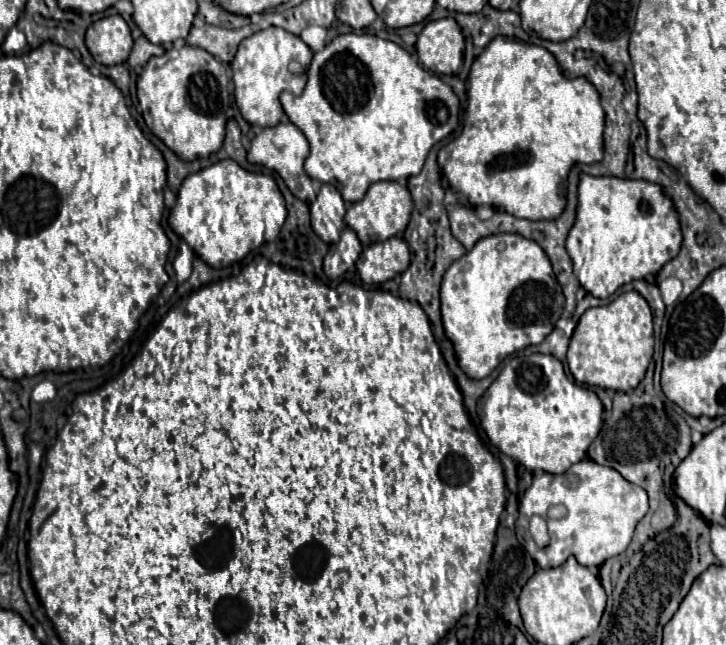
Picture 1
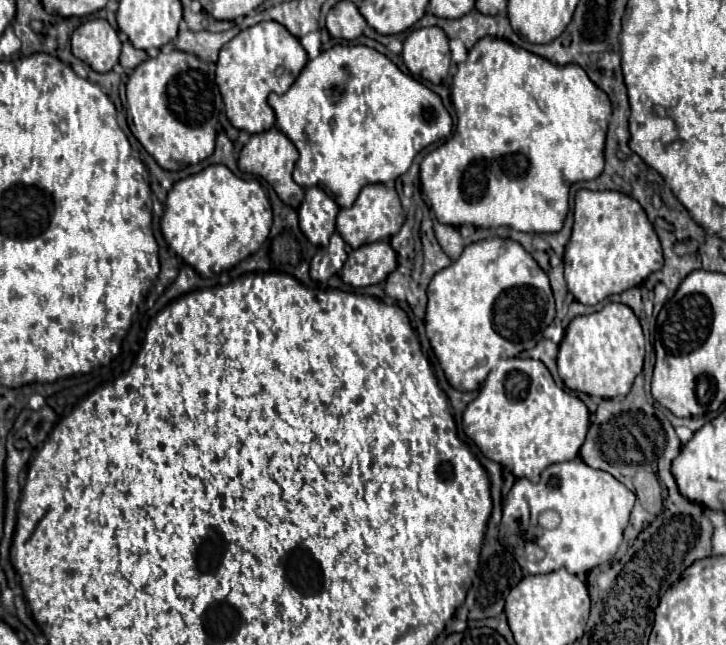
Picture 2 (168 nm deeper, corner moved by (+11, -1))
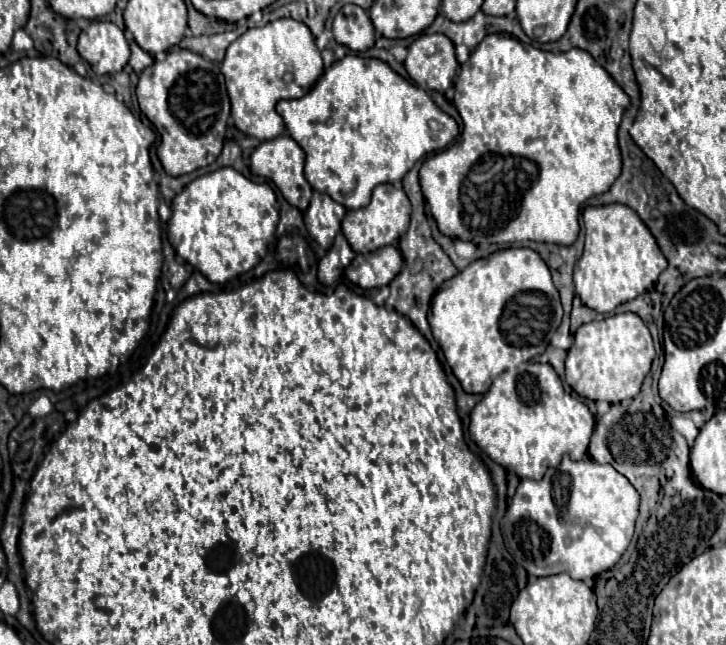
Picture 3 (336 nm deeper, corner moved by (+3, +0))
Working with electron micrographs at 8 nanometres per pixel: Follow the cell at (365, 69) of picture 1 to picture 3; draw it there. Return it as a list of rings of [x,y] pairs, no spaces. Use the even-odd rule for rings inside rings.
[[[349,54],[333,62],[323,70],[319,80],[305,96],[295,100],[281,100],[277,104],[277,112],[283,116],[289,136],[303,148],[307,156],[307,182],[349,210],[367,206],[375,186],[401,180],[419,158],[435,150],[445,150],[459,136],[457,122],[445,114],[425,90],[399,76],[379,58],[363,58],[357,54]]]

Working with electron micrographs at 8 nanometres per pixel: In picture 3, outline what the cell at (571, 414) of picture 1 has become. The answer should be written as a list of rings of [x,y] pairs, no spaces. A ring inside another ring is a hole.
[[[523,362],[521,366],[505,370],[487,390],[481,402],[471,410],[471,424],[469,434],[471,440],[497,464],[501,464],[505,470],[515,472],[519,478],[531,478],[541,480],[547,472],[547,468],[553,468],[561,462],[563,456],[569,456],[571,460],[583,460],[587,456],[587,446],[591,440],[595,428],[595,418],[589,412],[589,408],[567,394],[563,390],[563,384],[553,370],[551,364],[541,362]]]

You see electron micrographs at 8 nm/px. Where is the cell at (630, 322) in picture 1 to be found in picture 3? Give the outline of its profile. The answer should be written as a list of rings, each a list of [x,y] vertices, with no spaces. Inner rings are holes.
[[[633,312],[615,314],[605,320],[579,326],[575,342],[567,352],[565,380],[583,398],[621,402],[639,394],[654,357],[653,339],[645,322]]]

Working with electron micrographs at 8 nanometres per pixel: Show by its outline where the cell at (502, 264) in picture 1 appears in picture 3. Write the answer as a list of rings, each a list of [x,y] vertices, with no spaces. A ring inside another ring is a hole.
[[[505,248],[471,262],[463,272],[445,280],[433,296],[427,318],[433,338],[439,342],[463,390],[469,394],[485,394],[501,372],[545,352],[551,334],[561,324],[563,308],[543,258],[531,248]]]

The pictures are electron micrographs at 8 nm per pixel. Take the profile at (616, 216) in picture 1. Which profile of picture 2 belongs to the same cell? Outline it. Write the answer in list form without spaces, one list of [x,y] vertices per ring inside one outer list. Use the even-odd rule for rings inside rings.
[[[581,189],[575,197],[573,213],[575,225],[563,259],[565,281],[579,303],[595,305],[609,295],[623,293],[663,267],[661,243],[635,199],[617,191]]]

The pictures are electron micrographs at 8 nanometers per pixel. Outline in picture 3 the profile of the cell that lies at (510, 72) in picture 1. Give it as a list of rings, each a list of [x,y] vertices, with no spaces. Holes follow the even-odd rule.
[[[489,34],[471,52],[471,58],[465,64],[461,64],[461,72],[455,82],[453,104],[463,120],[461,138],[455,140],[445,150],[431,156],[429,160],[425,160],[425,164],[419,170],[421,190],[429,204],[433,218],[439,224],[439,230],[447,236],[475,242],[477,246],[499,244],[499,242],[521,242],[521,240],[537,240],[537,242],[563,244],[563,246],[573,244],[579,234],[577,216],[579,216],[581,204],[595,194],[607,192],[611,184],[615,182],[615,178],[621,174],[621,152],[617,146],[617,128],[621,124],[621,116],[625,108],[629,106],[629,96],[585,50],[573,48],[569,52],[553,54],[553,52],[543,52],[539,48],[533,48],[533,46],[525,46],[523,42],[519,42],[518,39],[508,34]]]

